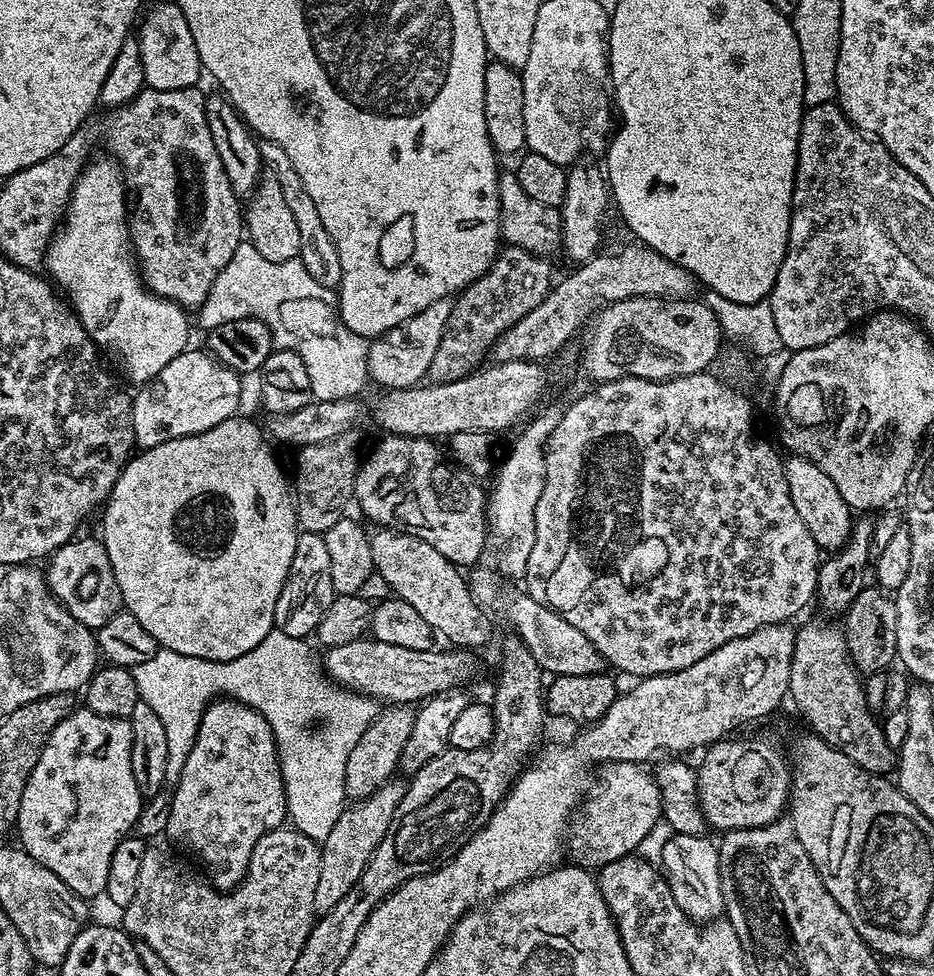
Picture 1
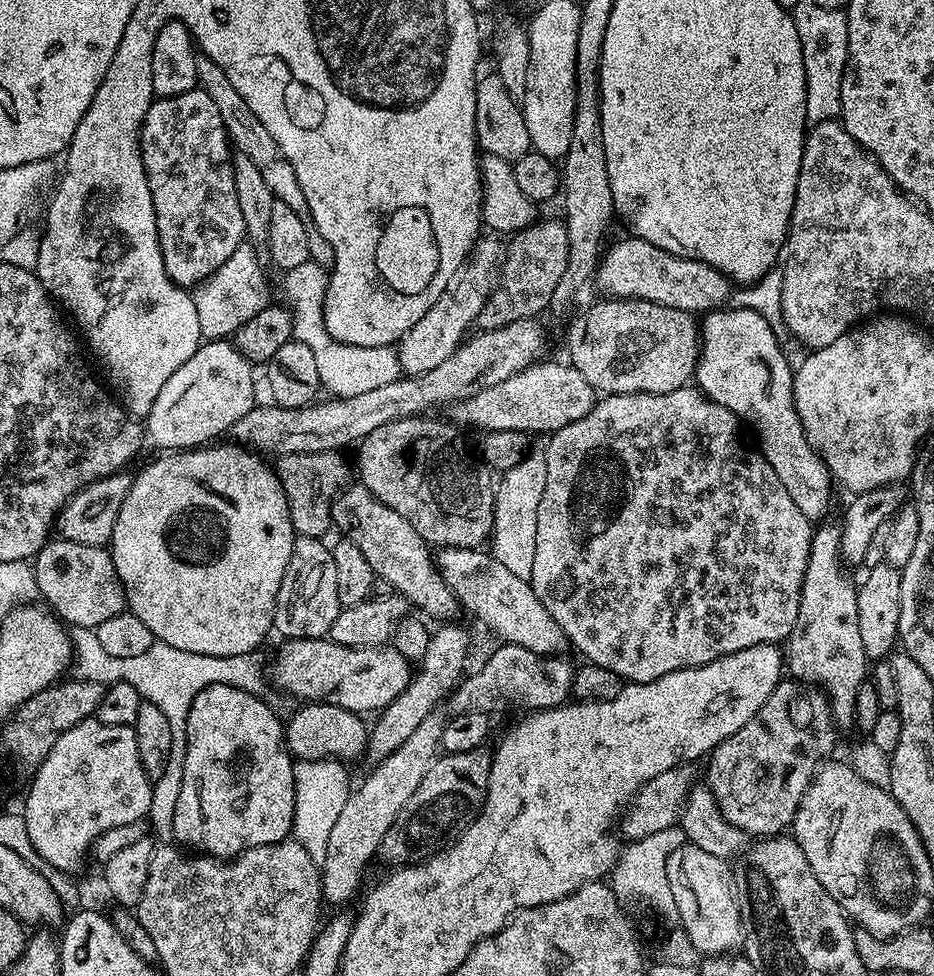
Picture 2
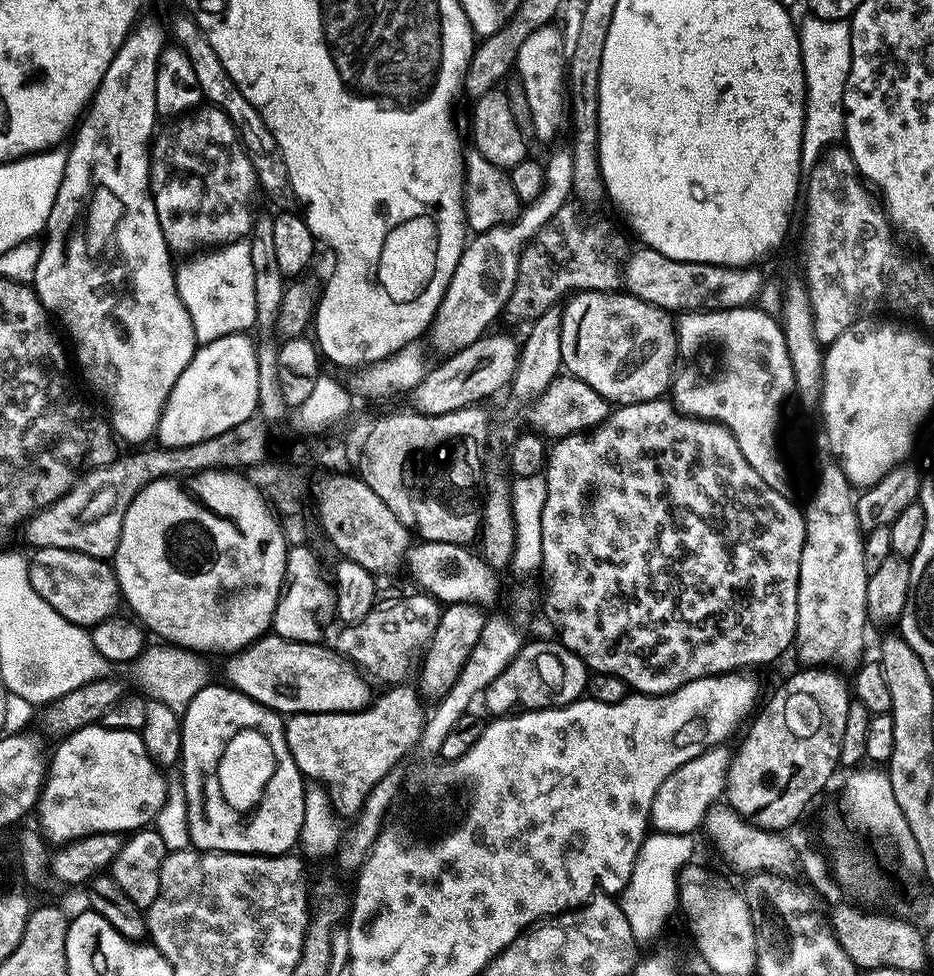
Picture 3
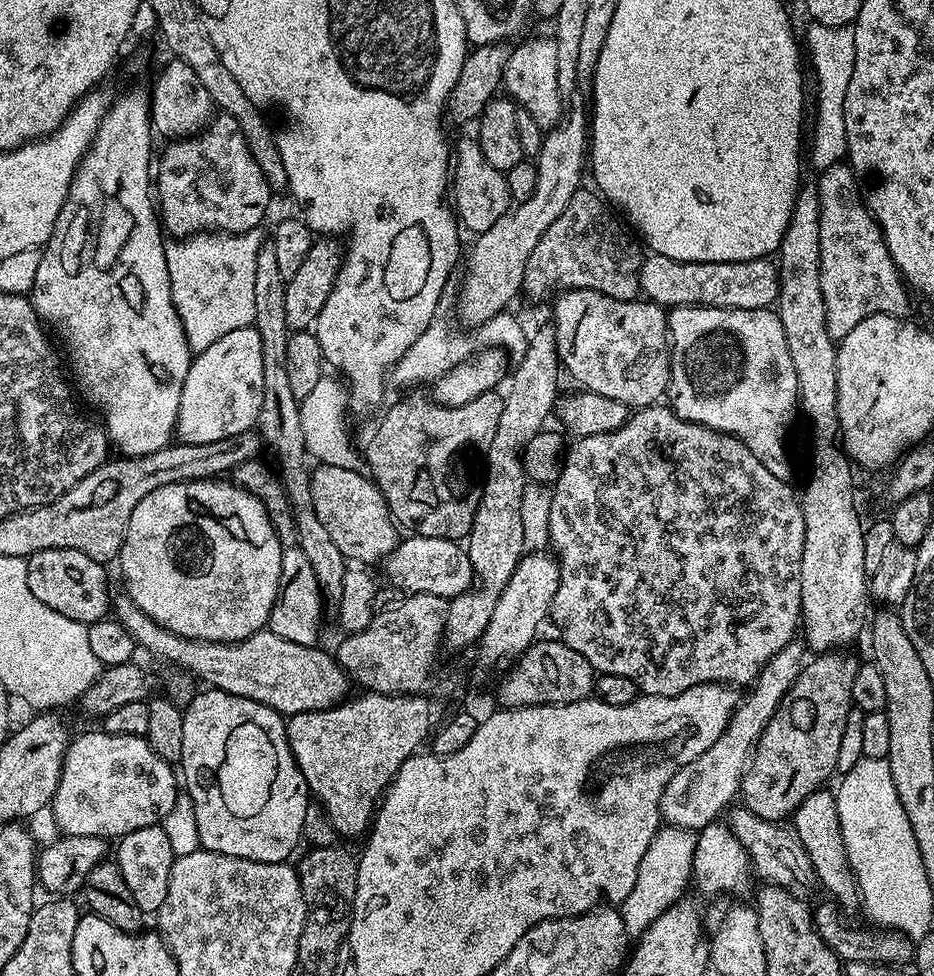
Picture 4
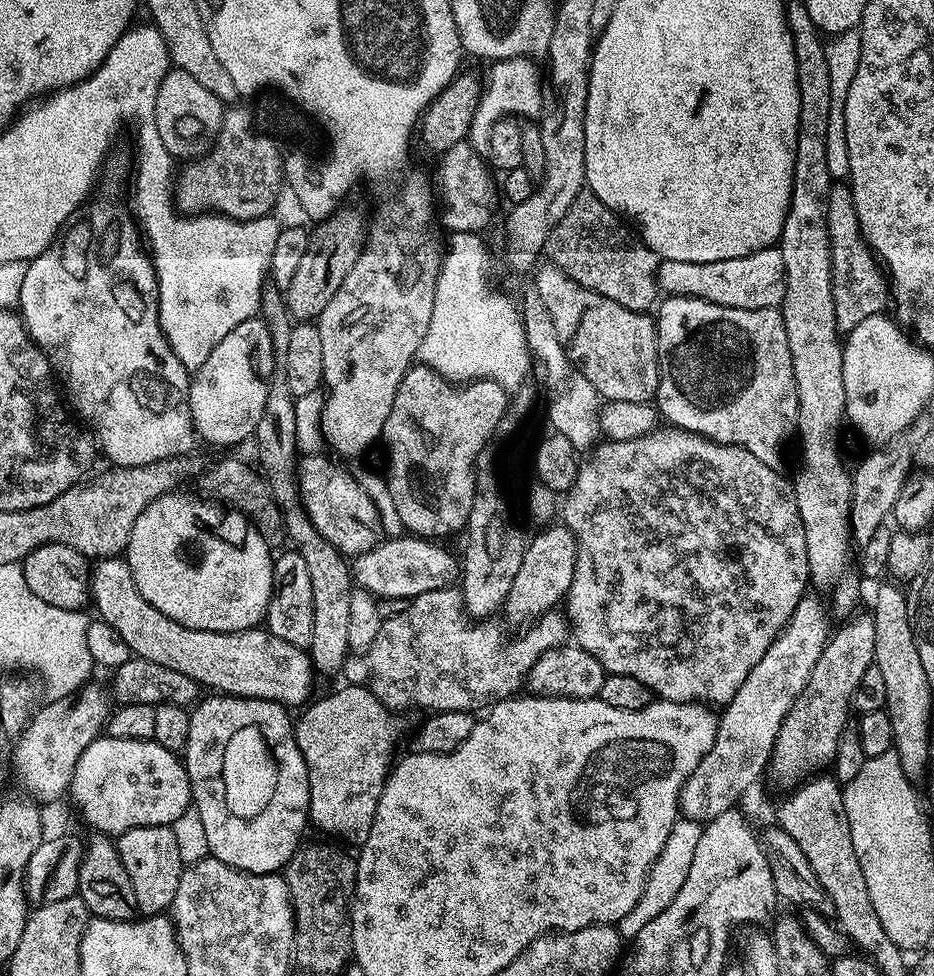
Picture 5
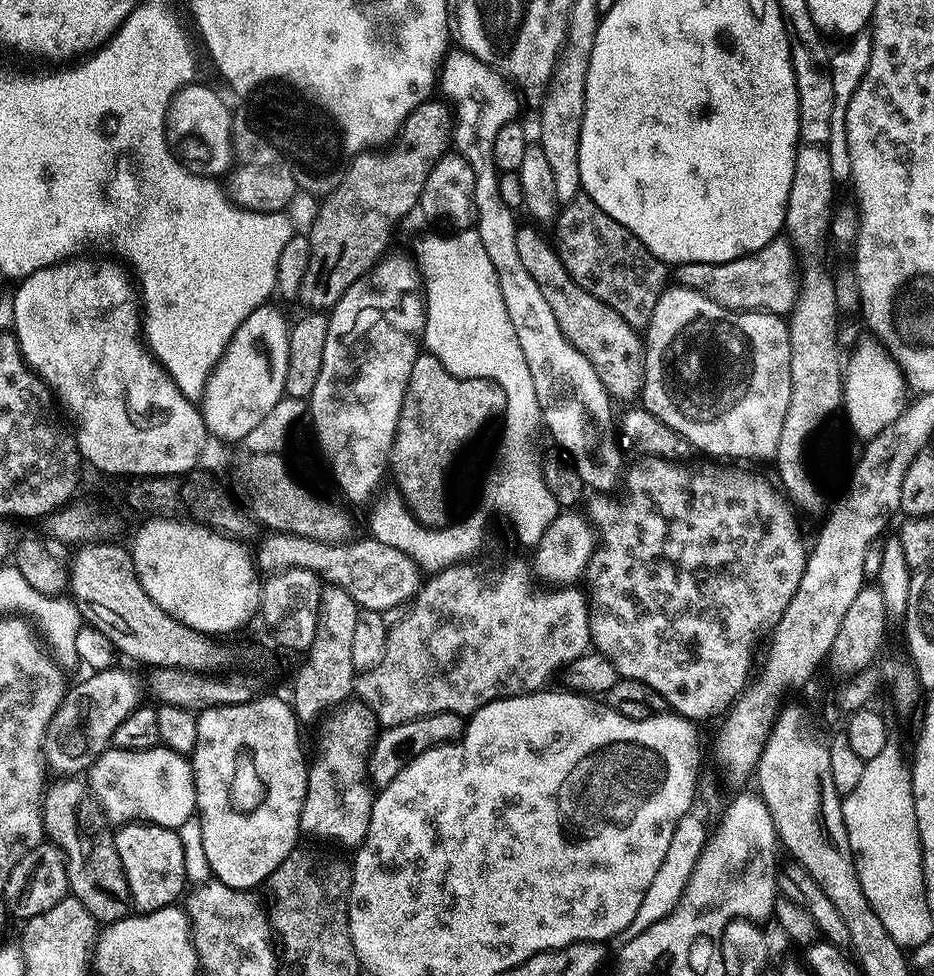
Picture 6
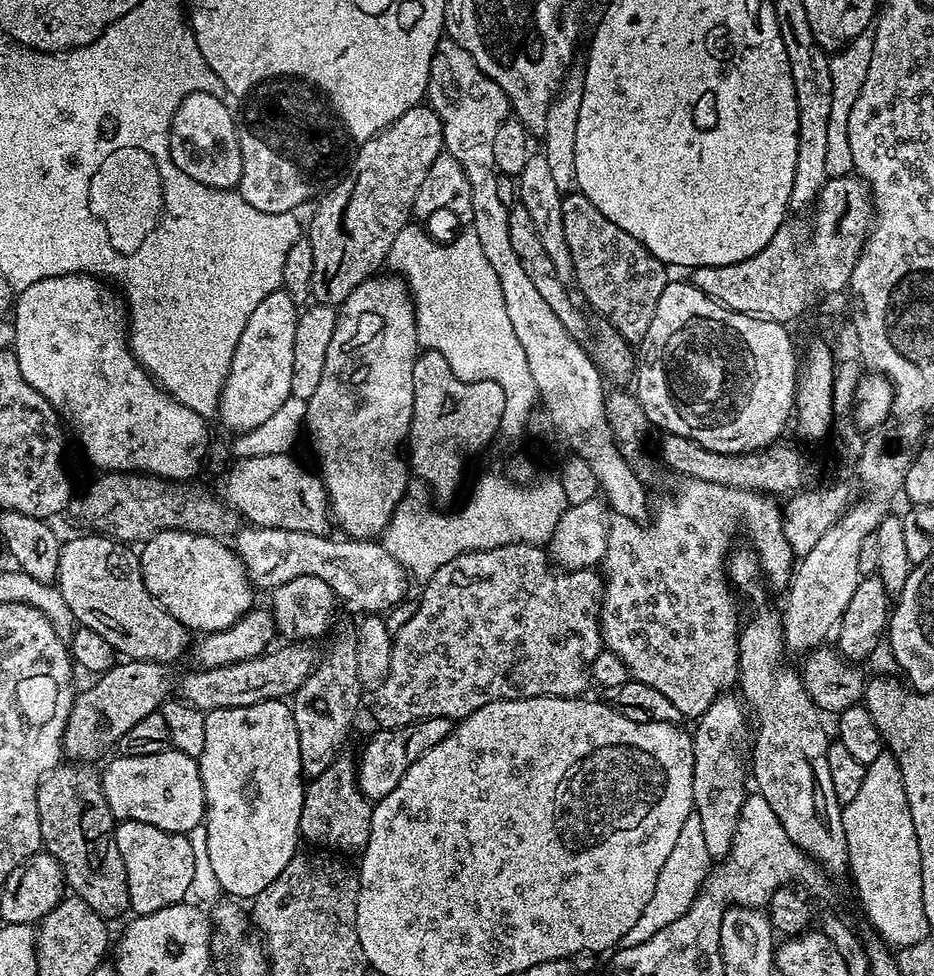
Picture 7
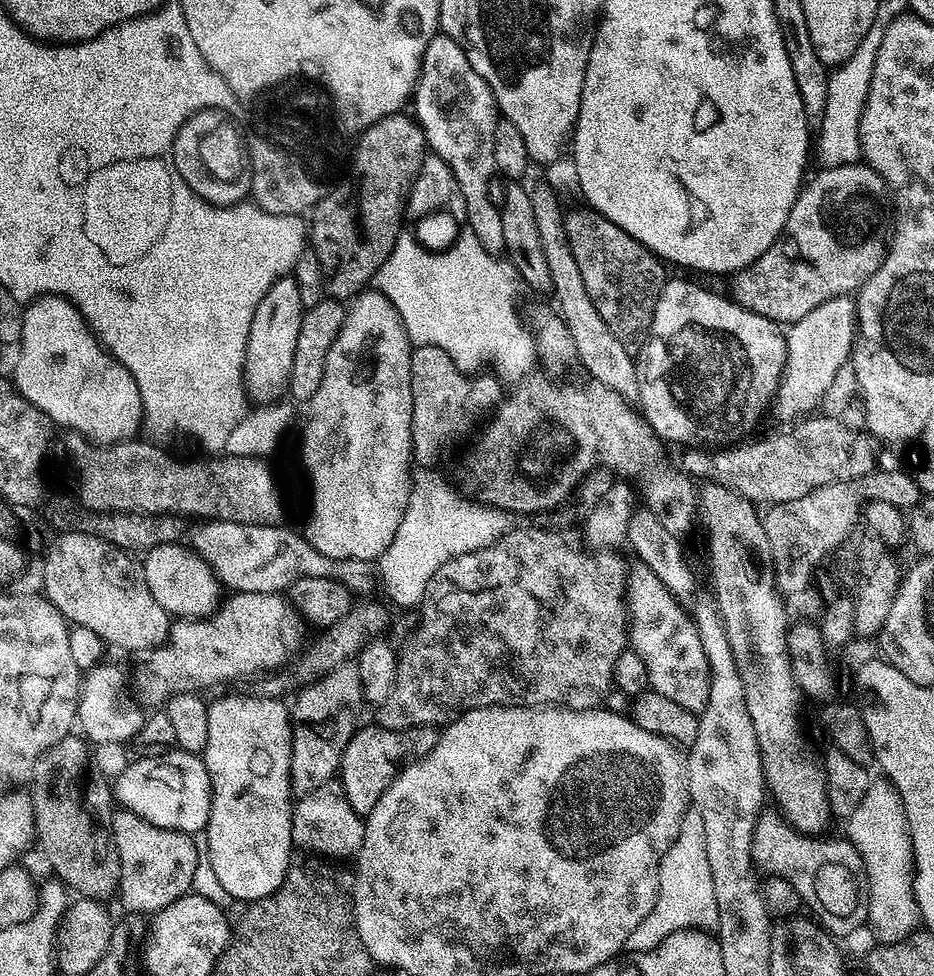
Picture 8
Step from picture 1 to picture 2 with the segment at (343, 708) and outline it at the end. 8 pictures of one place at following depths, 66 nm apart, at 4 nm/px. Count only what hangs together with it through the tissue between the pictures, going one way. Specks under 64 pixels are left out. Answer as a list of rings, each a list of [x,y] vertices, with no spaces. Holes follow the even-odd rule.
[[[76,628],[71,633],[74,649],[74,672],[81,680],[98,682],[105,686],[117,684],[125,680],[138,690],[141,700],[154,702],[158,710],[170,722],[172,745],[168,760],[184,762],[188,745],[188,715],[192,700],[200,691],[211,684],[233,684],[243,688],[245,692],[255,693],[260,684],[260,668],[252,664],[253,657],[247,656],[207,656],[183,652],[169,644],[153,643],[146,654],[138,654],[135,658],[114,658],[114,654],[106,654],[98,642],[95,631],[87,628]],[[339,759],[301,760],[292,765],[294,774],[294,818],[292,819],[291,835],[299,840],[302,850],[310,854],[317,864],[323,864],[326,858],[326,838],[338,822],[338,814],[342,814],[342,806],[346,799],[344,792],[344,770]],[[312,835],[320,836],[312,840]]]

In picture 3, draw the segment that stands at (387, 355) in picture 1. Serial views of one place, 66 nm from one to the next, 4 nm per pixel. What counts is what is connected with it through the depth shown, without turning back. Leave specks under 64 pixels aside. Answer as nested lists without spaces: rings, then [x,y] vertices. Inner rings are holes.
[[[571,151],[556,152],[544,164],[544,189],[542,194],[532,204],[524,204],[519,217],[510,224],[503,224],[497,228],[491,228],[485,232],[475,233],[465,243],[464,253],[454,270],[454,274],[448,283],[446,294],[438,306],[436,315],[432,317],[432,327],[430,337],[432,336],[432,348],[437,352],[437,357],[443,358],[453,356],[458,350],[478,342],[481,336],[489,331],[488,328],[495,322],[496,318],[508,307],[508,300],[512,296],[512,291],[516,285],[516,279],[520,273],[520,254],[524,251],[524,245],[532,239],[537,230],[543,224],[554,218],[554,214],[559,208],[565,207],[572,196],[572,178],[574,174]]]

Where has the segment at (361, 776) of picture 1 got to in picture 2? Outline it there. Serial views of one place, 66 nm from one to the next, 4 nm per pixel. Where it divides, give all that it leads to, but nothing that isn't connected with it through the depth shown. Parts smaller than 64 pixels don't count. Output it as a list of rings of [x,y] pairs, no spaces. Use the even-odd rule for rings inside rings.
[[[444,622],[439,625],[440,628],[431,633],[432,641],[426,650],[423,660],[418,664],[418,675],[408,685],[394,702],[390,702],[375,717],[376,725],[371,725],[368,732],[368,742],[366,756],[372,759],[372,762],[379,762],[386,759],[418,726],[422,721],[437,711],[436,707],[440,704],[440,699],[451,697],[456,691],[456,685],[460,683],[465,675],[464,659],[468,656],[468,632],[464,628],[459,628],[456,622]]]

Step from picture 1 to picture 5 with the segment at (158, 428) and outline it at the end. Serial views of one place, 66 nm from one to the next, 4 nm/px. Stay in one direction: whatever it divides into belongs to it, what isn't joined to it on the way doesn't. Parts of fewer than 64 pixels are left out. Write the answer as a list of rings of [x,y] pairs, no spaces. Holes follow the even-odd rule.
[[[263,318],[234,326],[234,330],[210,350],[210,358],[195,369],[188,385],[188,405],[197,437],[208,444],[240,444],[247,436],[249,439],[264,417],[268,385],[277,368],[274,342]]]

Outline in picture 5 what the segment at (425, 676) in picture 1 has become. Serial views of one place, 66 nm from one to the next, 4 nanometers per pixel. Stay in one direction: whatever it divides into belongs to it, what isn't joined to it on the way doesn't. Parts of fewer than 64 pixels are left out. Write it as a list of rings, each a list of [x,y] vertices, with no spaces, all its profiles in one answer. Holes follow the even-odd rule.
[[[106,556],[97,559],[90,568],[90,604],[96,607],[95,615],[112,627],[122,636],[122,642],[130,646],[135,655],[146,658],[150,662],[158,662],[158,666],[170,666],[170,670],[178,670],[178,674],[186,674],[186,678],[194,678],[194,682],[225,696],[245,696],[248,700],[272,700],[276,704],[304,706],[309,703],[308,695],[312,692],[312,676],[314,669],[312,658],[307,651],[296,648],[290,642],[282,642],[267,627],[257,626],[241,632],[211,632],[210,630],[194,630],[190,626],[182,626],[174,622],[174,618],[166,618],[162,610],[150,606],[142,594],[134,586],[134,574],[130,574],[127,559],[120,556]]]

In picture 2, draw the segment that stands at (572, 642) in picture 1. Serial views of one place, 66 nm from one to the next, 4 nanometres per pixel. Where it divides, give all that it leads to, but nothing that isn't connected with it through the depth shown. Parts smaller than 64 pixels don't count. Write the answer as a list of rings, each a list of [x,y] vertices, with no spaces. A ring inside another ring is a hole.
[[[442,548],[434,556],[436,567],[440,569],[442,578],[446,586],[455,594],[459,607],[468,612],[473,612],[486,627],[492,632],[497,632],[501,641],[517,644],[526,650],[530,650],[536,656],[541,658],[559,657],[569,651],[570,645],[562,626],[554,622],[550,610],[538,602],[538,594],[534,594],[531,583],[515,574],[510,574],[506,567],[495,560],[491,551],[477,550],[474,548]]]

